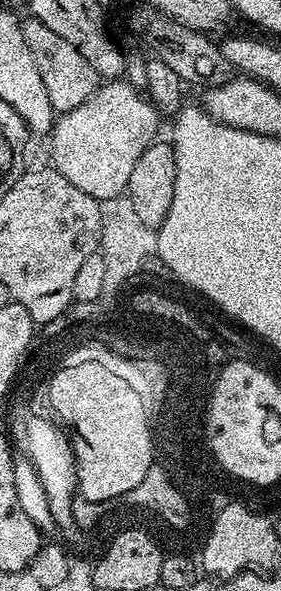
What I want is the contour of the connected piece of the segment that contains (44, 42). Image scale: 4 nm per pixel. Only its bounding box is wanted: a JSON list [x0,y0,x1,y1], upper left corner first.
[21,16,98,115]

